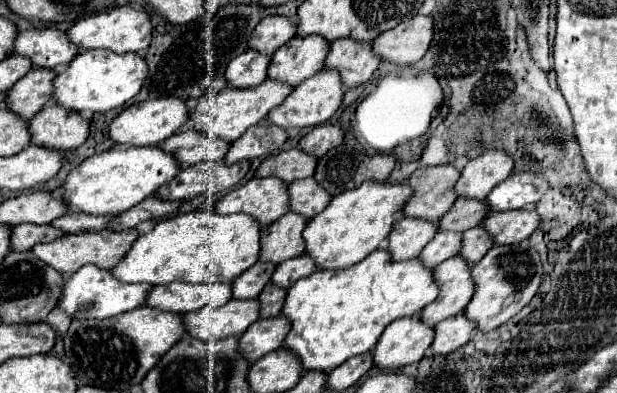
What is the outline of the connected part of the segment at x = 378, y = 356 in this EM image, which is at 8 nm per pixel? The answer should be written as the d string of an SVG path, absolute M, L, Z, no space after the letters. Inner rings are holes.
M417 316L399 318L399 322L391 322L391 326L387 326L387 330L383 332L383 338L379 338L379 342L373 350L375 368L379 368L379 370L401 370L407 364L419 362L425 356L425 352L429 350L433 338L435 338L433 326L425 326L421 322L421 318L417 318Z

